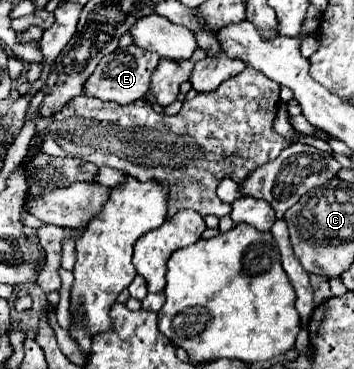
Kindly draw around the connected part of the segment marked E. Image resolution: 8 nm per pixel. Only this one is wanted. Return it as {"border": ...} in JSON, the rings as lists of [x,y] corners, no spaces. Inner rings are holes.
{"border":[[[137,45],[119,47],[115,53],[101,59],[97,69],[93,71],[93,75],[85,83],[85,95],[97,97],[97,99],[103,99],[103,101],[117,101],[121,105],[143,99],[149,91],[149,79],[151,79],[151,73],[155,71],[159,59],[161,57],[157,53],[139,49]]]}

